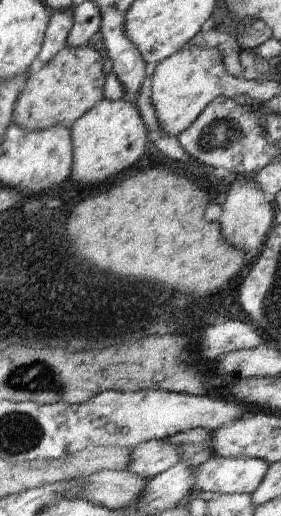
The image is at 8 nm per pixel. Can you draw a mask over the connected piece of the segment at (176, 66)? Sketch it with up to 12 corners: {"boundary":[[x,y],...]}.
{"boundary":[[220,48],[158,62],[151,100],[178,137],[217,97],[260,82],[229,74]]}

